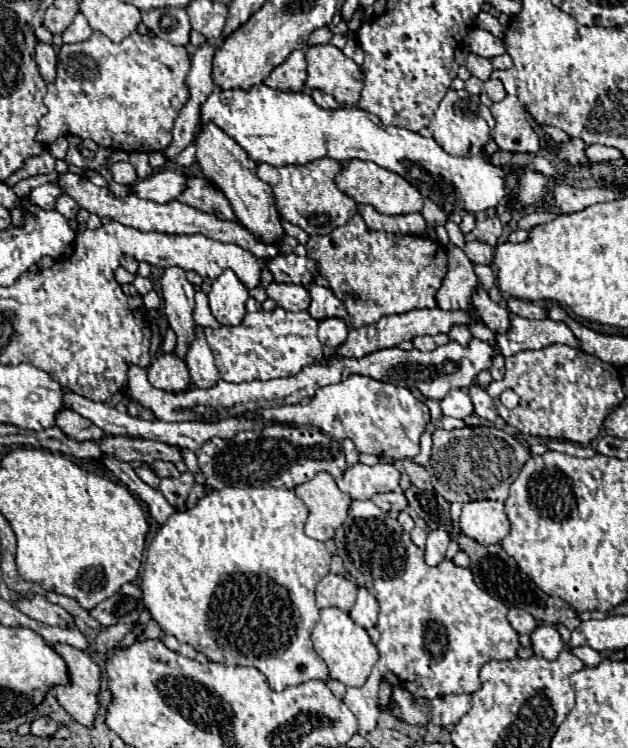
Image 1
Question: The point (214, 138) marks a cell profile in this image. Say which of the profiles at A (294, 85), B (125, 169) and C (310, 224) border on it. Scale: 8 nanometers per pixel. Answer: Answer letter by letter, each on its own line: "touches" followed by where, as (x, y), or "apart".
A: apart
B: apart
C: touches (270, 188)

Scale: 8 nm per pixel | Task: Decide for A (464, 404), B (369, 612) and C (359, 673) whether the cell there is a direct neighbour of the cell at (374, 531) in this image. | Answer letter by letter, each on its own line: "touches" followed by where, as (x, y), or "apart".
A: apart
B: touches (376, 600)
C: touches (371, 670)

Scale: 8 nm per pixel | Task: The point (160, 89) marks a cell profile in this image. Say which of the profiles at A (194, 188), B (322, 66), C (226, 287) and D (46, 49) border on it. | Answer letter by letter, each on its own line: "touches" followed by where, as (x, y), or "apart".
A: apart
B: apart
C: apart
D: touches (55, 67)

